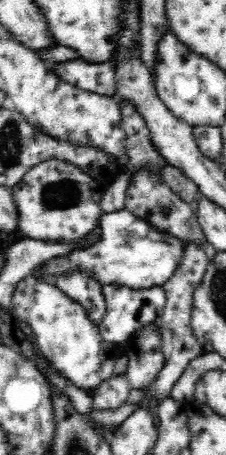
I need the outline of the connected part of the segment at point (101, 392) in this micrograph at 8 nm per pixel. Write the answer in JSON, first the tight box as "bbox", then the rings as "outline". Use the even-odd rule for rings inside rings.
{"bbox":[92,374,134,411],"outline":[[[126,374],[113,375],[105,380],[92,394],[92,404],[98,411],[116,410],[124,405],[129,398],[129,393],[134,388],[129,383],[129,376]]]}

